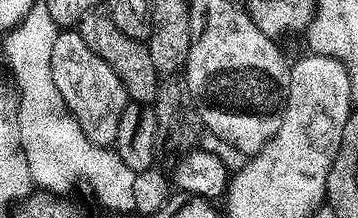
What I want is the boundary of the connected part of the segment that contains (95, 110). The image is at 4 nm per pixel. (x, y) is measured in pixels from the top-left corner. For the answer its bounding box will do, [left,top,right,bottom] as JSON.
[51,30,129,145]

